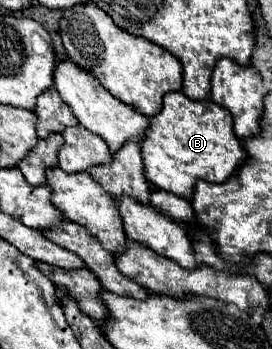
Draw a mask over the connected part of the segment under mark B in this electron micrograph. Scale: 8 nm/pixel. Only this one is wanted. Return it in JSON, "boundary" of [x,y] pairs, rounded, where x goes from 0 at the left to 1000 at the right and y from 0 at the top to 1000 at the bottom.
{"boundary":[[[614,264],[599,281],[599,309],[577,332],[548,338],[548,372],[518,401],[518,447],[533,470],[540,516],[585,544],[702,567],[724,516],[798,521],[798,504],[857,504],[857,493],[901,464],[901,436],[886,424],[886,401],[857,378],[857,338],[842,315],[776,292],[768,281],[710,292],[673,264]]]}

